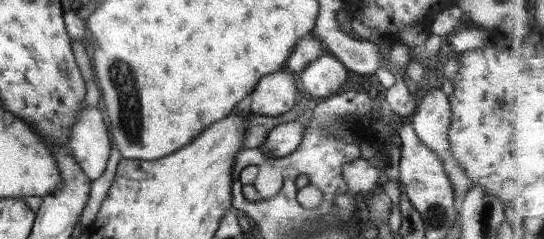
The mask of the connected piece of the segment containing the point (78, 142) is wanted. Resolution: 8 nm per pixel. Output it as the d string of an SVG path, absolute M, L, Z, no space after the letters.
M84 105L76 115L68 140L68 147L84 174L91 181L99 179L105 171L112 143L109 125L103 120L101 110Z

